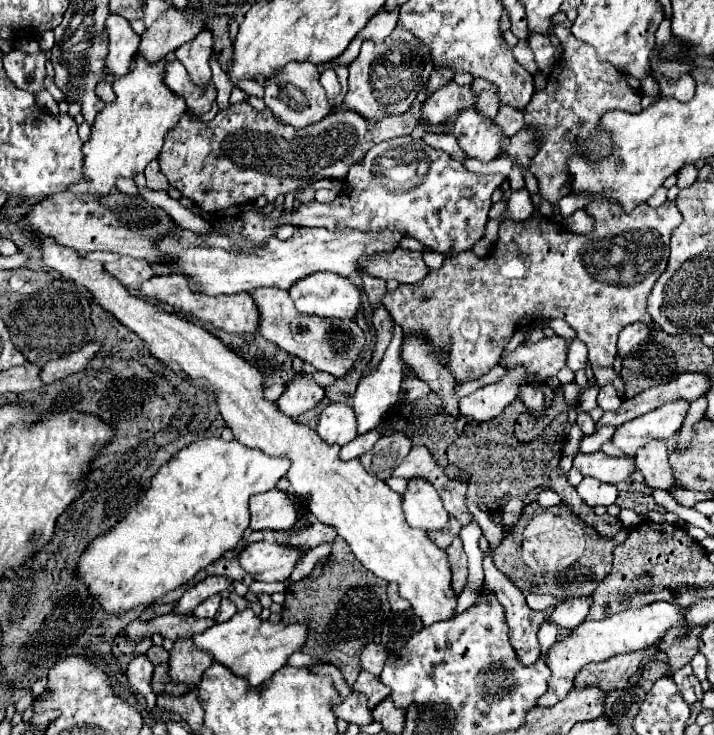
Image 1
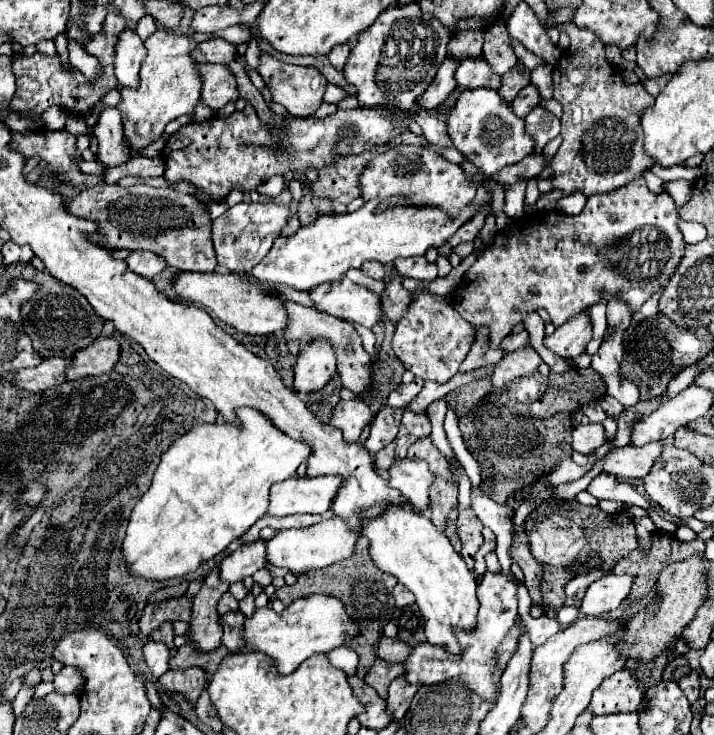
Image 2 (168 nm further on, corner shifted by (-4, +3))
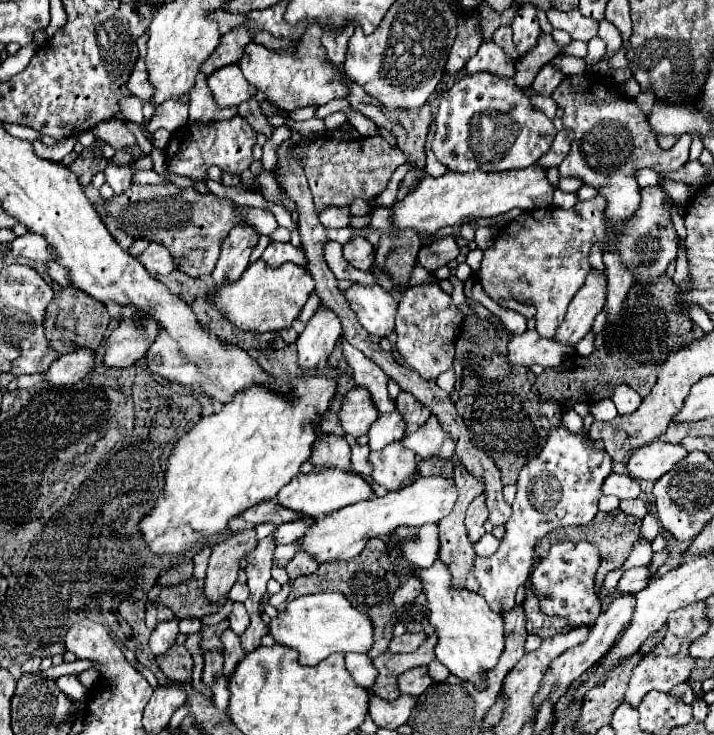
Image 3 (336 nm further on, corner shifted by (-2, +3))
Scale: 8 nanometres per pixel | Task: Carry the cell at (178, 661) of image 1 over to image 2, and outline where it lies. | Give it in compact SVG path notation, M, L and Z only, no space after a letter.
M218 567L210 571L210 575L204 579L202 589L194 597L192 607L192 619L188 629L188 639L198 645L202 651L212 651L220 645L222 639L222 623L220 615L216 611L216 605L220 597L228 591L228 583L220 581Z

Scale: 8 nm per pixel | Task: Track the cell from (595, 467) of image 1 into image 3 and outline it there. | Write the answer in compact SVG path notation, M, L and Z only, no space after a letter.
M652 441L650 445L644 445L636 449L628 463L628 475L638 481L656 481L662 477L662 473L668 473L670 467L676 465L680 457L686 457L686 449L682 445L674 445L668 441Z

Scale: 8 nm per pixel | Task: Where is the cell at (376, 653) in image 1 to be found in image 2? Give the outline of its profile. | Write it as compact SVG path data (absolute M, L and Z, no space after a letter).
M390 637L380 639L380 647L378 647L380 659L400 663L400 661L404 661L404 657L408 657L408 653L412 653L412 647L402 643L400 639L390 639Z

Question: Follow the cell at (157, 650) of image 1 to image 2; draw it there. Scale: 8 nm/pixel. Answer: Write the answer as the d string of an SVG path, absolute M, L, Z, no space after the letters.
M164 623L162 627L154 629L154 633L150 635L150 639L164 641L168 647L174 647L174 643L172 643L172 639L174 639L174 627L172 627L172 623Z

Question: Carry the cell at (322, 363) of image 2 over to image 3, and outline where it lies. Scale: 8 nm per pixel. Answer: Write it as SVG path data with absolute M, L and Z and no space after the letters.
M318 307L318 311L306 323L304 333L296 339L298 365L302 369L314 369L320 359L328 359L340 333L342 325L338 317L330 309Z

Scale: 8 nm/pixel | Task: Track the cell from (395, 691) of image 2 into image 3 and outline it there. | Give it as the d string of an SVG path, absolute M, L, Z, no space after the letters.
M426 667L410 669L410 671L406 671L406 673L402 673L398 677L398 689L400 689L400 693L412 695L412 697L422 695L430 683L432 683L432 677L428 675Z

